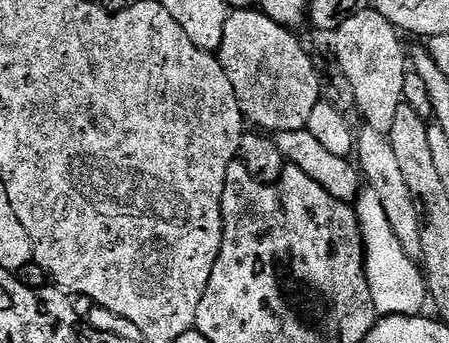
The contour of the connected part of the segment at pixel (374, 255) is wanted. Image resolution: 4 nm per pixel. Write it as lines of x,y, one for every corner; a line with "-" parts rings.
365,191
355,202
357,222
361,228
361,243
365,247
365,277
371,287
373,302
378,314
390,317
415,317
426,312
427,278
418,262
409,257
395,239
391,223
387,223
387,211
383,211
381,196
375,191

